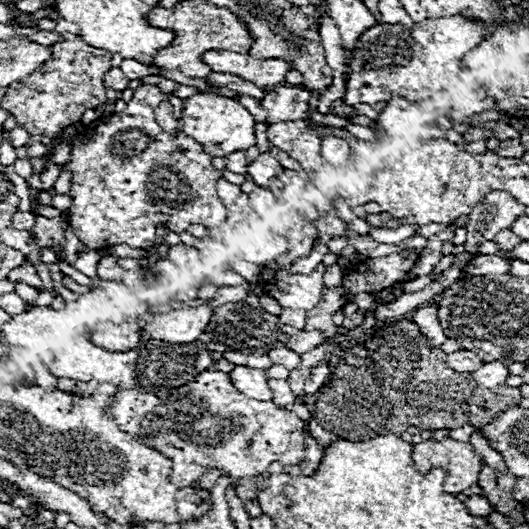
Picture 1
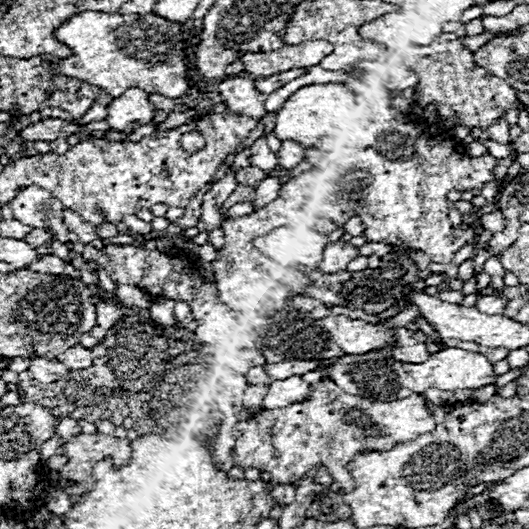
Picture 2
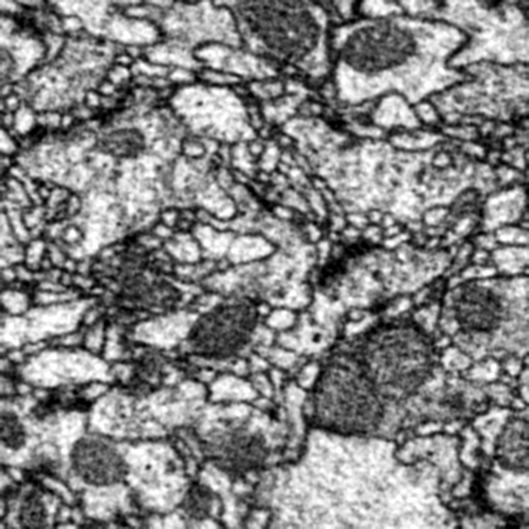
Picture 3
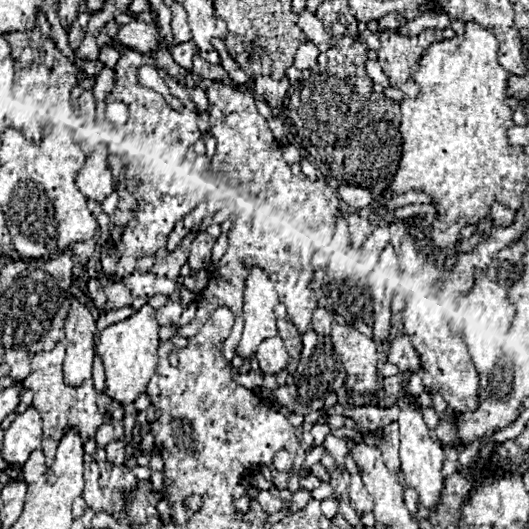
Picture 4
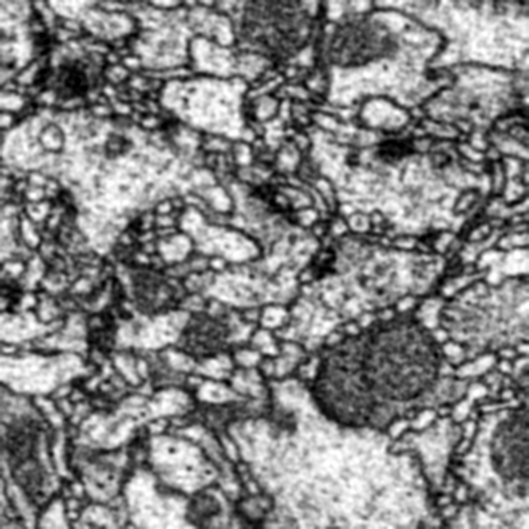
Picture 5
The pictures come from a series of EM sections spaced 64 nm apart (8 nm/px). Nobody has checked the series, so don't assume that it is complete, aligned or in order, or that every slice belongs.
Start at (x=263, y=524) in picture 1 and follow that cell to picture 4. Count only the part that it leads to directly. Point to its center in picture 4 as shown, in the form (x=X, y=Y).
(x=501, y=215)

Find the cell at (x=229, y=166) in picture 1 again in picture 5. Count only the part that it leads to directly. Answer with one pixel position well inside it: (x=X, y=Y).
(x=243, y=155)

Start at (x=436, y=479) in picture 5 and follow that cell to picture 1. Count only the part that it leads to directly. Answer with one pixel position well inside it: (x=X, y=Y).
(x=462, y=465)

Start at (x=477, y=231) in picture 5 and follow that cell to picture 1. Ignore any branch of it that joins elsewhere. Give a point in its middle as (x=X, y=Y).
(x=506, y=240)

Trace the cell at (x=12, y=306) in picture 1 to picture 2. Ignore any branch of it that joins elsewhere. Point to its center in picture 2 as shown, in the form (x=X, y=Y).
(x=487, y=305)

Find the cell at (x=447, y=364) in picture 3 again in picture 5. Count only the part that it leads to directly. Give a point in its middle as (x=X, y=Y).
(x=454, y=353)

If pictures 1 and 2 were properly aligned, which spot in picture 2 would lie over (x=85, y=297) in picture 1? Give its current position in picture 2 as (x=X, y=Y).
(x=436, y=297)

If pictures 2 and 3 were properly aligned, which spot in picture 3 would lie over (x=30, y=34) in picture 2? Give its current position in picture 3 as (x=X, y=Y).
(x=501, y=39)

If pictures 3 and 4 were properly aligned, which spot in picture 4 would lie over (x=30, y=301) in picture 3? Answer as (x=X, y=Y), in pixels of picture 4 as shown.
(x=357, y=488)

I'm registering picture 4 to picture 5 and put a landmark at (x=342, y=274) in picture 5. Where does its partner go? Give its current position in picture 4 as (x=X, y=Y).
(x=250, y=187)

